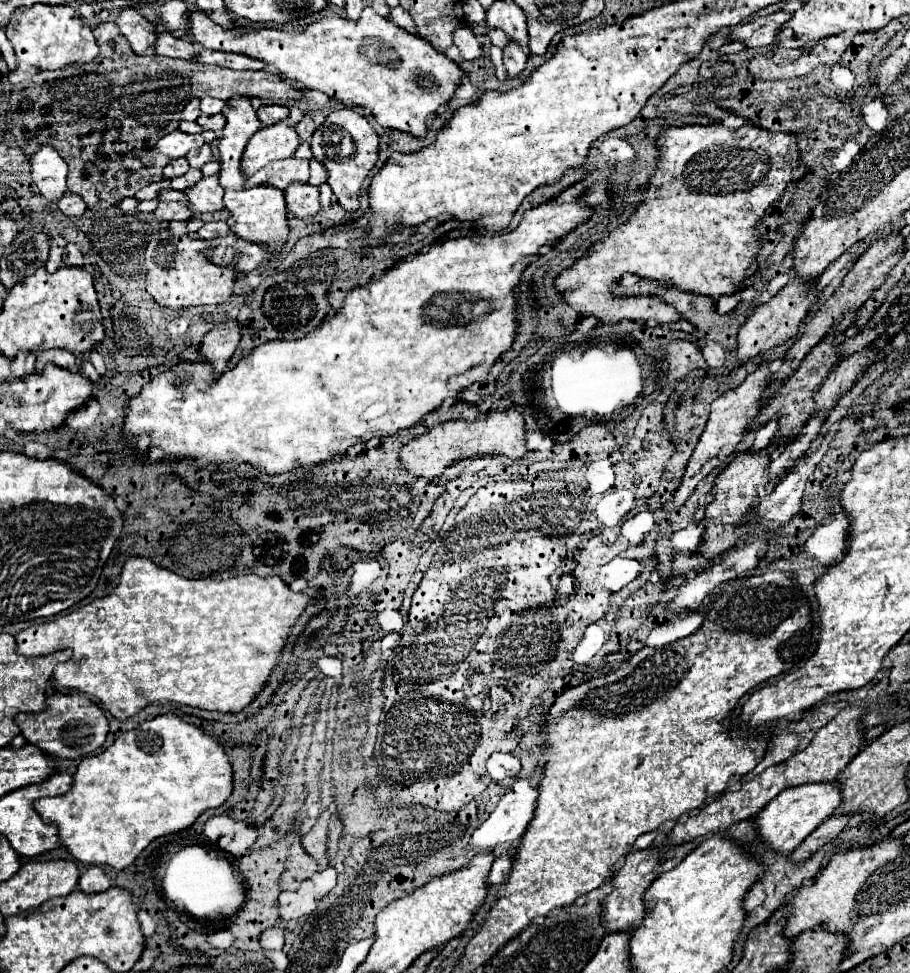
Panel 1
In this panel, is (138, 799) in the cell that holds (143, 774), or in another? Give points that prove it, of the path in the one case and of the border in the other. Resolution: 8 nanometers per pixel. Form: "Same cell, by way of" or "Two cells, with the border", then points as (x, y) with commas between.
Same cell, by way of (132, 788)

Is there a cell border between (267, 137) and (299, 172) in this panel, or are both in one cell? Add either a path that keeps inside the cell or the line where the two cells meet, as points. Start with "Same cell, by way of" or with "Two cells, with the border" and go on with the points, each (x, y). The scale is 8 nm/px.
Two cells, with the border (245, 178), (251, 178), (264, 166), (276, 160), (291, 158), (294, 155)

